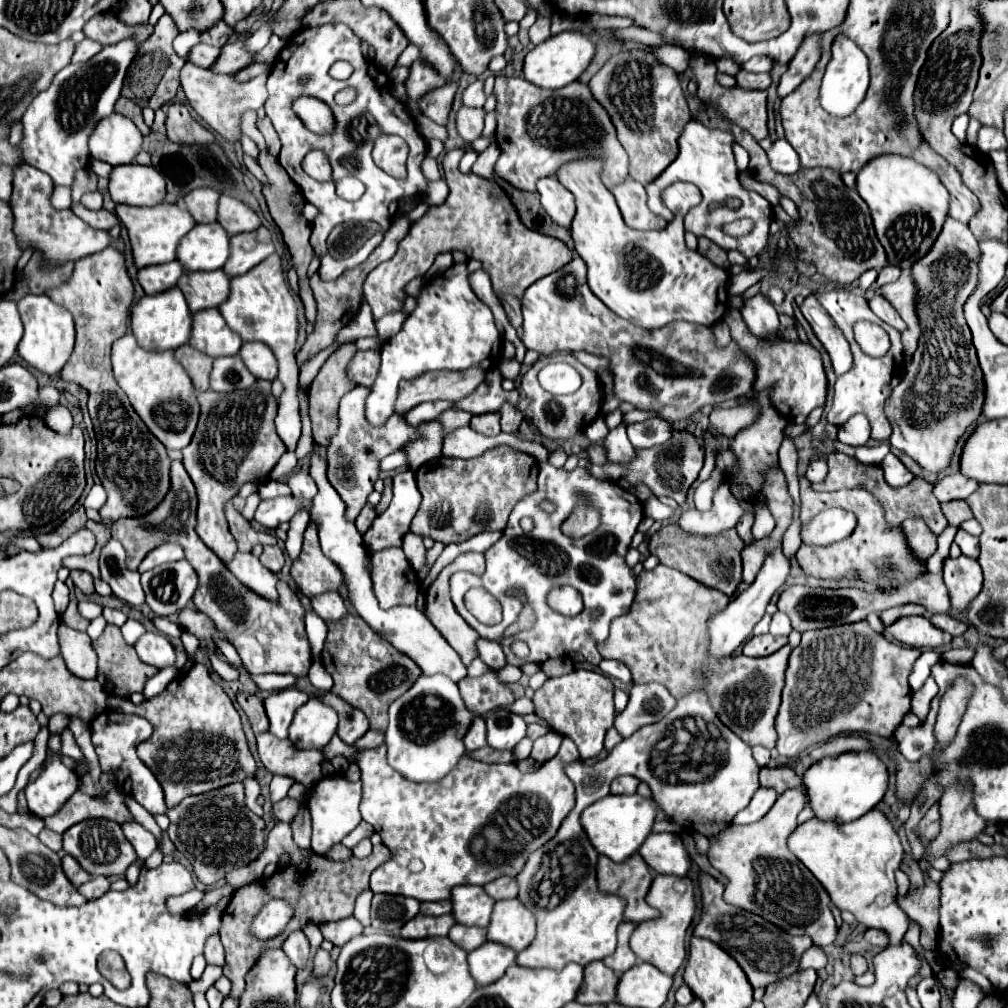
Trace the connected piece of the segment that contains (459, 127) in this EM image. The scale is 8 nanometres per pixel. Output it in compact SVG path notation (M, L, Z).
M462 107L456 113L456 131L466 143L472 143L482 135L484 129L484 109L472 109L472 107Z

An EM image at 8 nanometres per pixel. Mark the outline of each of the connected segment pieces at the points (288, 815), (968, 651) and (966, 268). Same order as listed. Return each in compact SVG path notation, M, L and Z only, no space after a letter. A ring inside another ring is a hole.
M290 797L282 799L280 803L274 803L274 807L272 807L274 817L276 817L278 821L292 821L292 819L296 817L298 809L300 809L300 801L290 799Z
M971 648L951 649L943 654L946 662L953 664L970 664L975 655L975 650Z
M946 215L936 243L912 265L916 315L922 335L910 365L906 365L906 373L888 397L886 415L894 429L890 445L908 453L932 473L950 465L960 435L982 413L984 377L964 319L964 303L978 289L978 261L980 249L968 225Z

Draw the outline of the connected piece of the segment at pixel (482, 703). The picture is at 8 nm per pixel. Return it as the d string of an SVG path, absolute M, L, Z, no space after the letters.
M486 673L482 677L464 677L458 687L466 709L474 715L484 715L496 707L514 703L512 691L494 673Z

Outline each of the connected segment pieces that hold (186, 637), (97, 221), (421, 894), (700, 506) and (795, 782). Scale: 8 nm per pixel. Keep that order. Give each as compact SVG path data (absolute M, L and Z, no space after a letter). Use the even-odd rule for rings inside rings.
M183 631L181 634L182 645L184 645L184 651L186 651L187 661L194 662L194 655L199 646L199 640L194 637L194 635L190 635L190 633L186 633Z
M72 203L72 211L82 219L86 221L92 229L100 229L100 231L110 231L114 225L118 225L118 217L106 209L100 209L100 211L88 211L82 203Z
M338 735L330 739L330 743L322 749L322 755L326 761L342 755L350 763L356 763L360 767L360 781L362 781L362 803L360 813L362 819L368 821L374 831L380 833L382 843L392 851L392 859L388 863L382 863L370 879L370 889L374 893L392 893L392 895L404 895L414 897L418 901L438 901L438 899L450 899L450 891L454 885L486 885L502 875L516 877L526 861L528 855L536 849L540 849L544 843L548 843L566 815L574 807L574 785L564 775L564 765L568 761L578 761L578 751L574 743L563 737L558 753L546 761L538 771L534 773L520 773L514 763L502 763L502 765L488 765L474 759L460 759L456 767L440 781L436 783L412 783L404 779L396 769L388 767L384 745L376 749L356 749L354 745L346 745L340 741ZM516 797L534 797L538 803L542 803L542 835L534 835L532 831L524 829L518 819L512 819L512 801Z
M716 467L710 478L697 487L694 495L696 509L704 511L711 508L714 493L723 479L723 473Z
M762 767L760 769L760 785L776 789L780 795L790 787L800 787L802 779L790 767Z

